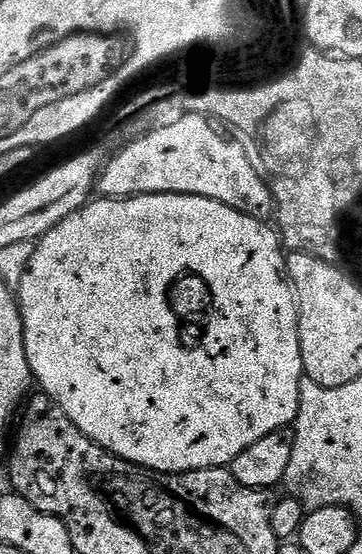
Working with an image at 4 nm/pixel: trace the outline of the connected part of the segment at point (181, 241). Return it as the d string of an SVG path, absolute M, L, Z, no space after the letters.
M154 192L148 196L125 196L122 198L95 198L84 205L83 208L77 209L75 213L65 217L59 225L53 226L48 233L39 238L35 244L35 253L21 278L17 289L17 299L19 301L19 313L23 319L23 337L25 338L25 354L29 358L31 375L34 383L41 387L42 395L47 396L97 446L101 446L106 452L112 452L117 458L127 460L131 464L140 464L143 468L151 468L154 472L192 472L202 468L226 468L253 442L265 438L265 434L286 429L294 425L295 416L299 412L299 387L305 379L303 370L303 359L301 358L301 342L299 341L299 305L295 299L295 289L292 288L290 280L285 273L287 271L287 262L285 259L285 249L281 243L281 237L274 227L270 228L270 223L258 220L252 216L241 214L213 198L201 198L200 196L186 196L176 192Z

